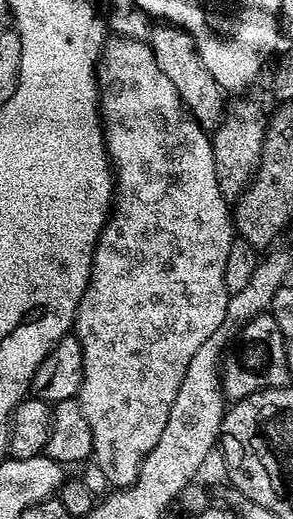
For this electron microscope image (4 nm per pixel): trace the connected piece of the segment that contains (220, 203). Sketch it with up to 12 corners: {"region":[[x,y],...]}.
{"region":[[150,43],[97,79],[115,191],[73,334],[108,485],[221,326],[233,212]]}

